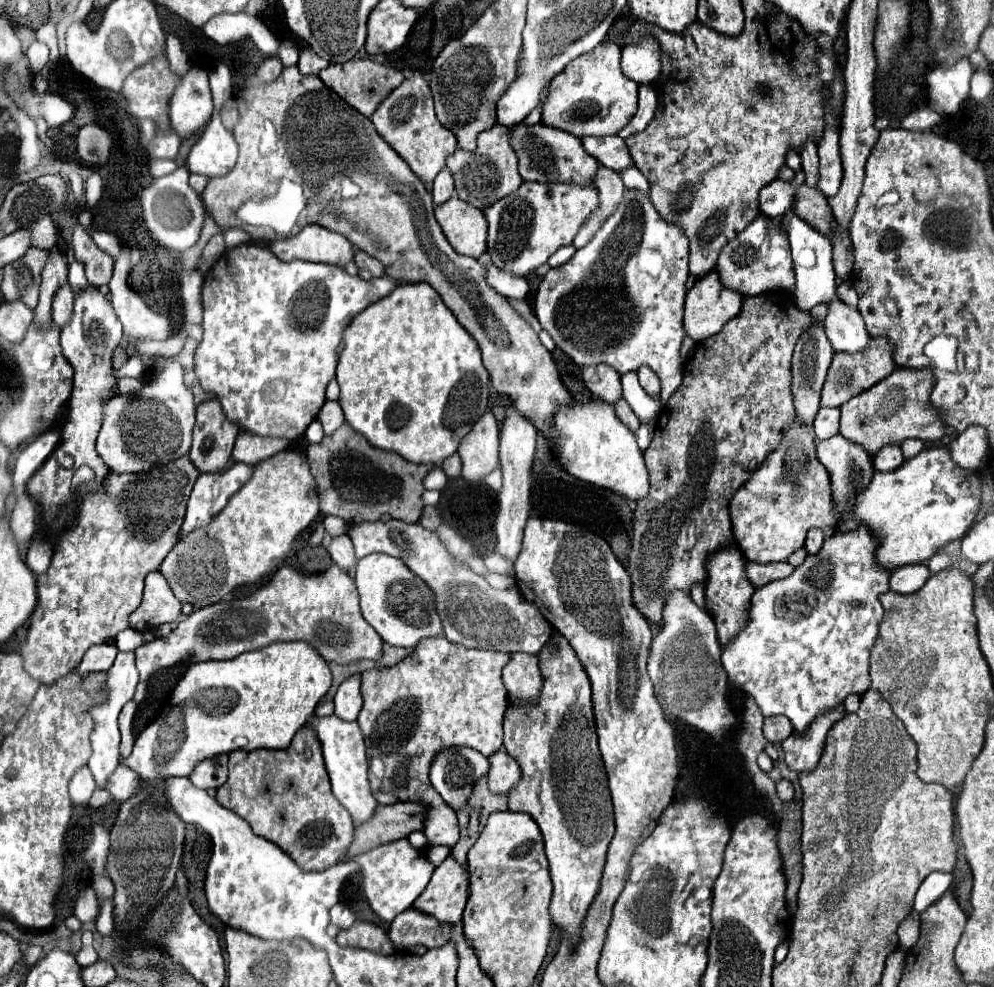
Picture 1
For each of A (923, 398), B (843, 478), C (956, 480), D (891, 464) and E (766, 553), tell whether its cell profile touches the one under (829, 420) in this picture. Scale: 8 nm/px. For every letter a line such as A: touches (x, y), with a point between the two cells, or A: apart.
A: touches (839, 420)
B: touches (827, 438)
C: apart
D: apart
E: touches (814, 433)

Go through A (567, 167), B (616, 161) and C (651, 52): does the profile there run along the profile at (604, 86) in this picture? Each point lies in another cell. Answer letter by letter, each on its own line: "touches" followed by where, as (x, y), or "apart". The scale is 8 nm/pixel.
A: touches (562, 129)
B: touches (599, 136)
C: touches (623, 72)

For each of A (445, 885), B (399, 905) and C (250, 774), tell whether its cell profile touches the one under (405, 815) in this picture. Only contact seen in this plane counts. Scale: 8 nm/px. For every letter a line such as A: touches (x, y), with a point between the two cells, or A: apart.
A: apart
B: touches (371, 848)
C: touches (351, 843)

